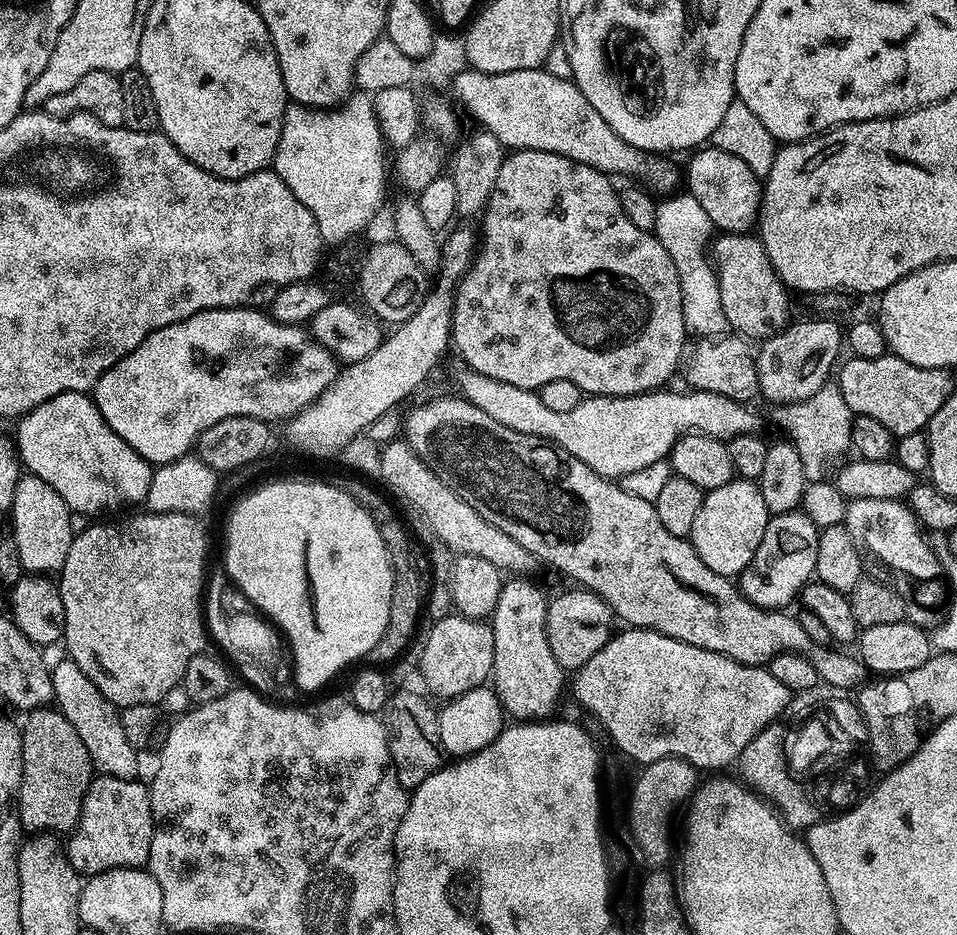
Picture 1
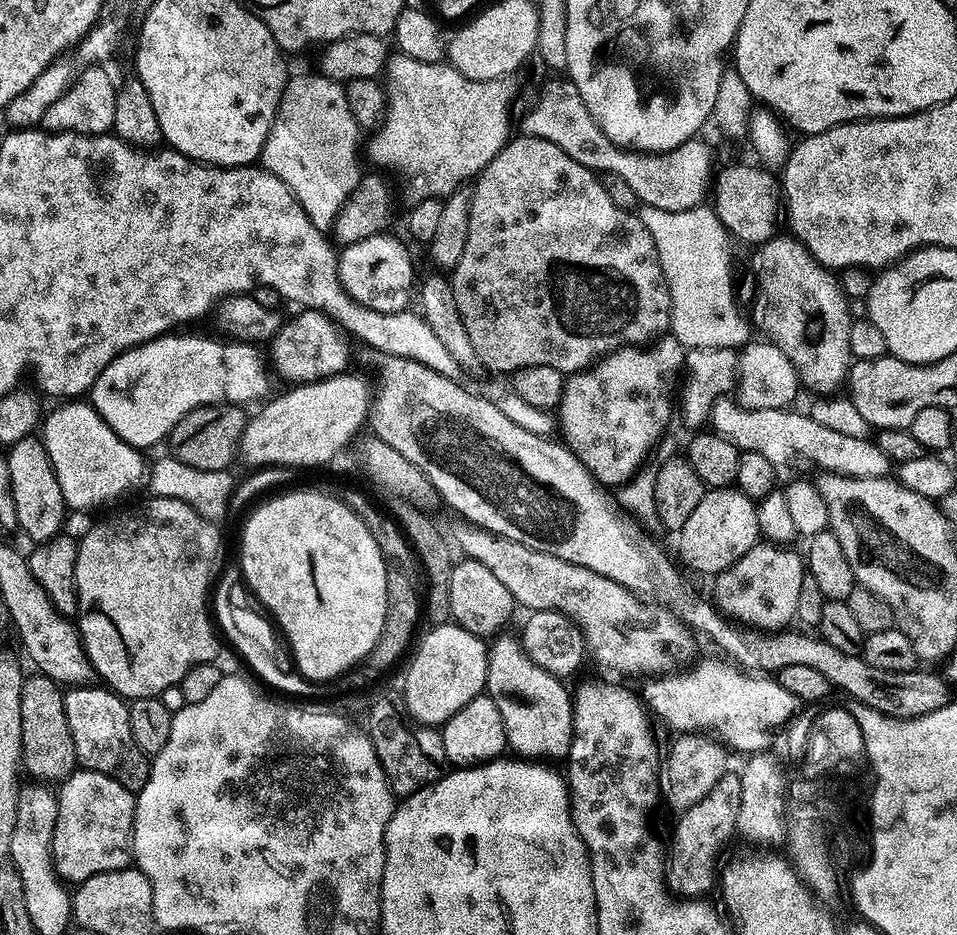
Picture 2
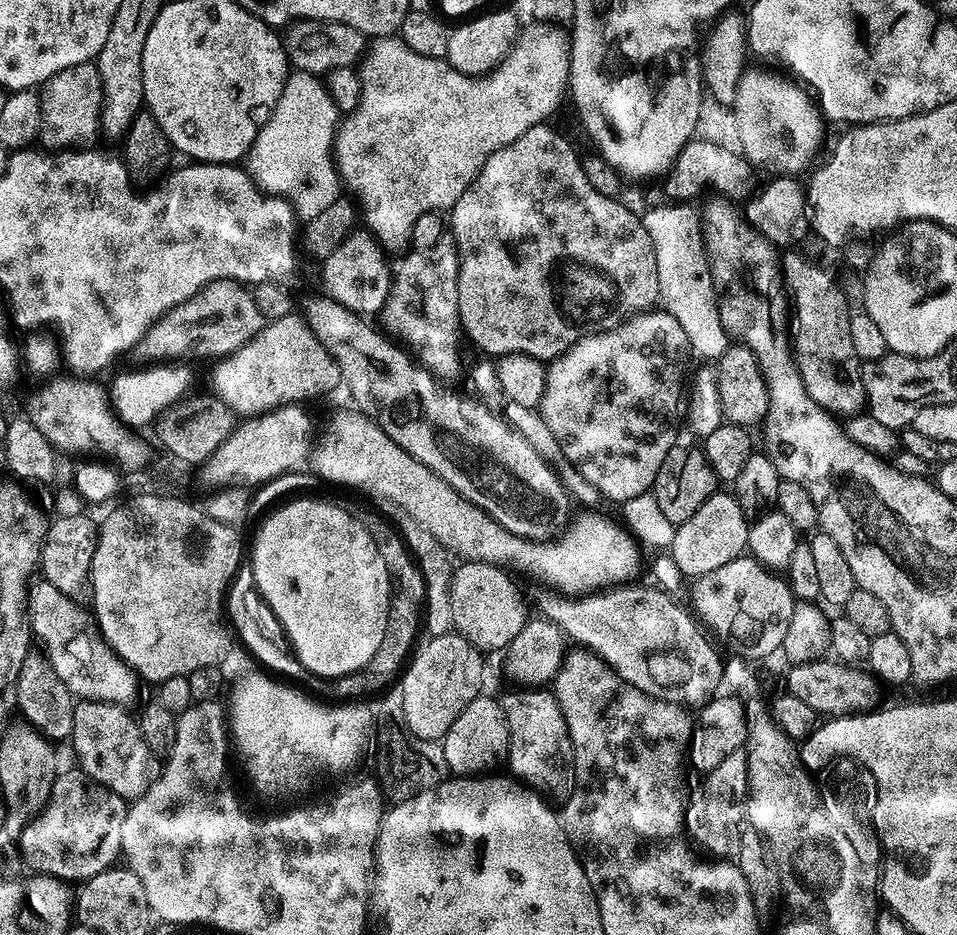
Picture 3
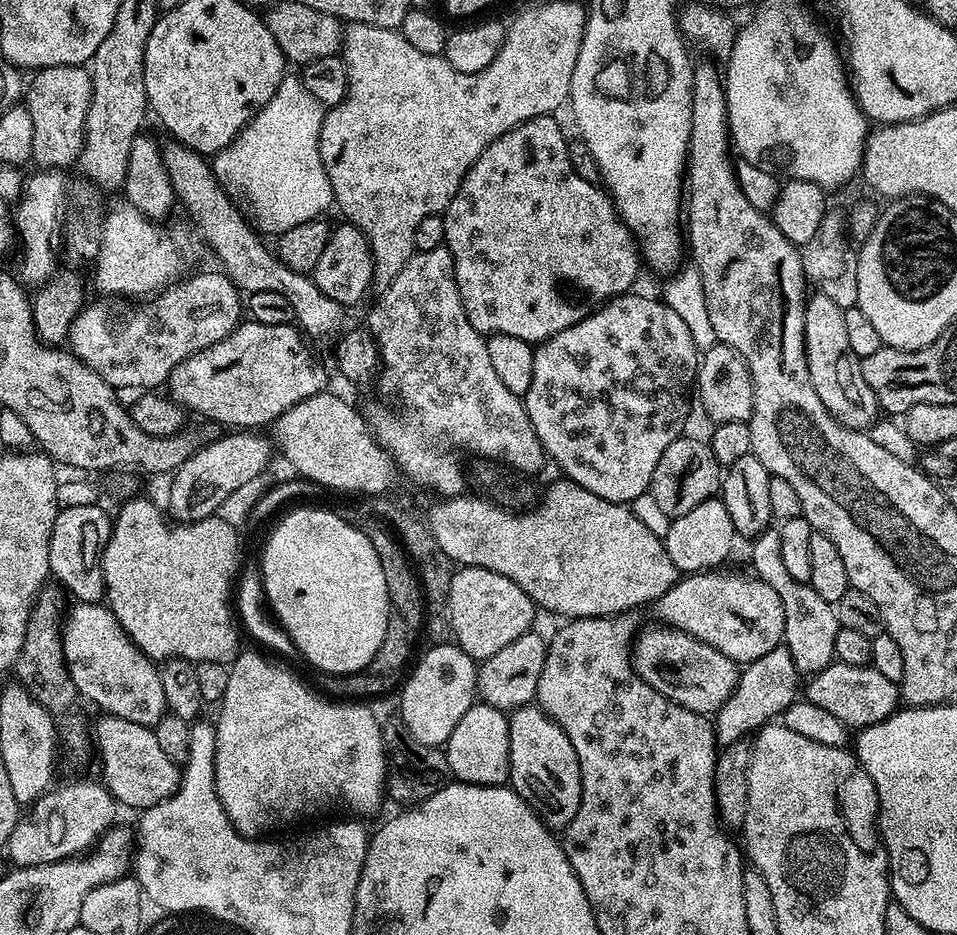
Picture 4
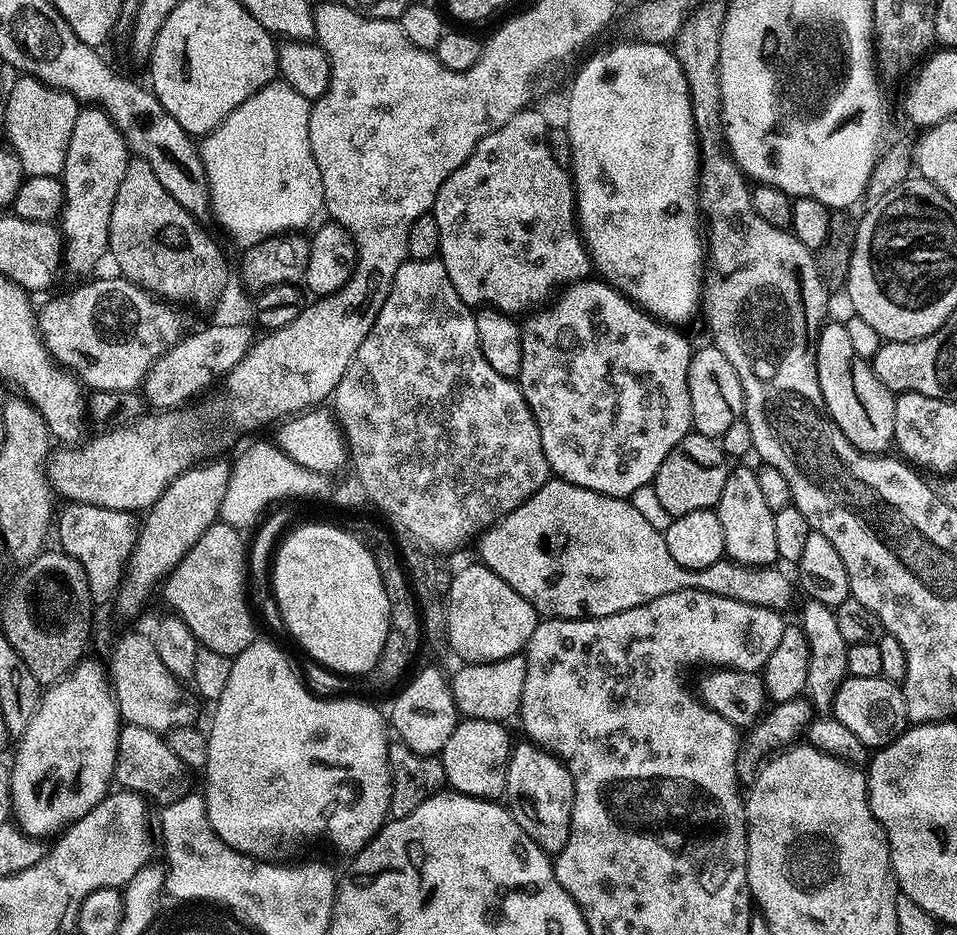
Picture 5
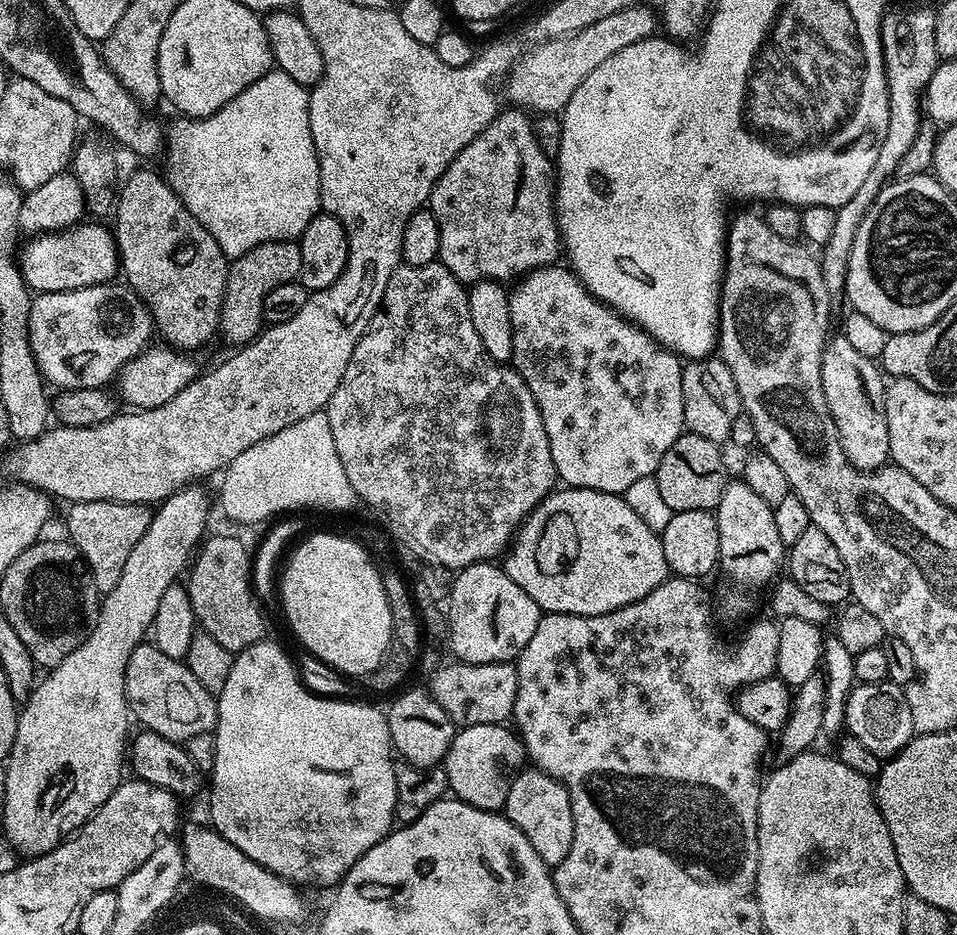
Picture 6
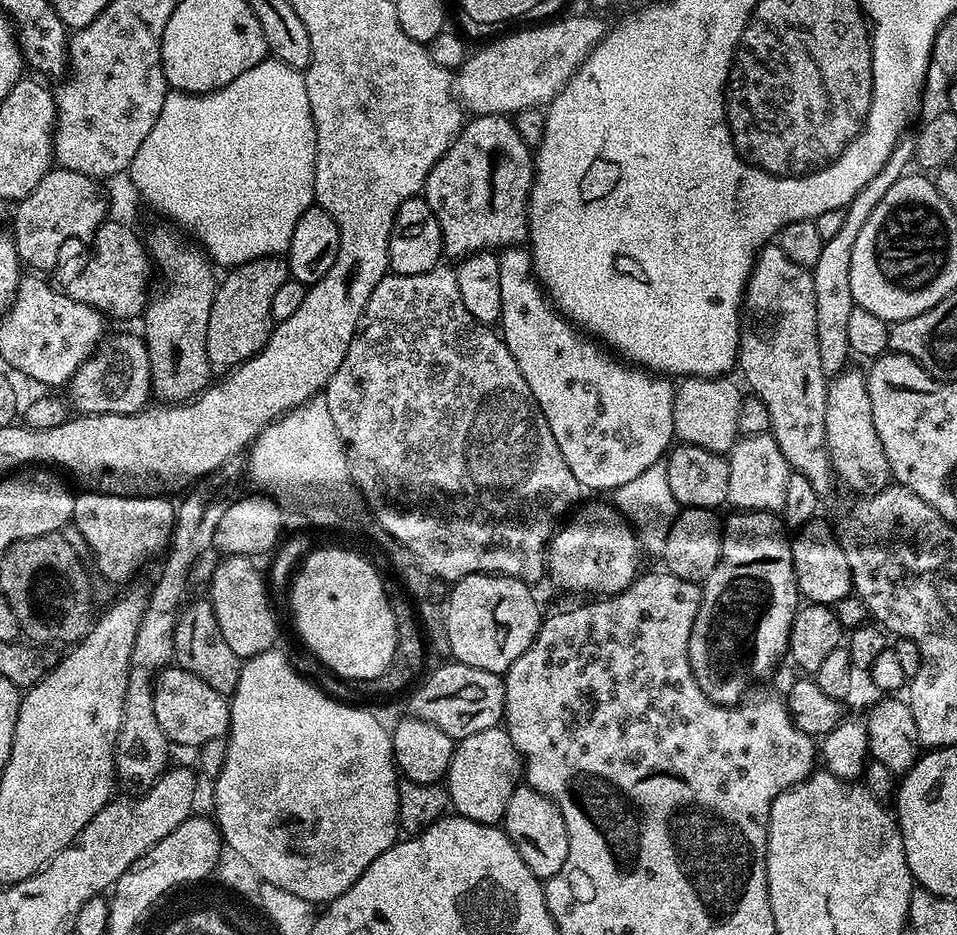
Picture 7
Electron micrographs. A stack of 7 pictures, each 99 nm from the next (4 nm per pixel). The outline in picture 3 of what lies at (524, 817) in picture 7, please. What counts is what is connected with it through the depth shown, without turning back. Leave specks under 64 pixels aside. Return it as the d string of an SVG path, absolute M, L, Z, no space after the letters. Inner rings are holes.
M544 686L518 688L517 692L508 692L505 696L499 697L508 727L506 764L507 767L512 767L511 775L549 797L575 793L576 767L572 739L560 703L556 700L555 691Z

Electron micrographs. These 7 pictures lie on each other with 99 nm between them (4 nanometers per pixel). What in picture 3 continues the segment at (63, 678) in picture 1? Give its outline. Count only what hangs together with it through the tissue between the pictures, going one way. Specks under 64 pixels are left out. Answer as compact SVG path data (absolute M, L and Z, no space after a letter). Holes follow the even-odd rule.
M80 700L74 710L74 726L70 737L70 745L76 751L79 771L85 772L91 780L114 790L126 801L134 801L160 776L162 760L157 753L146 746L146 738L142 738L140 726L135 715L128 713L129 709L122 704L111 704L106 700Z

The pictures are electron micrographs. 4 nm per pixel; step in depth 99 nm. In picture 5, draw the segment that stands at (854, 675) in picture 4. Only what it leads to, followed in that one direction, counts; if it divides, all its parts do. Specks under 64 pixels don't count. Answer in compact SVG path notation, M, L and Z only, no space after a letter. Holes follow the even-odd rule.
M882 675L874 678L845 676L834 694L831 715L842 722L842 726L847 726L851 732L858 734L858 738L862 738L870 750L884 748L891 740L901 736L910 724L903 687L897 681L887 680Z

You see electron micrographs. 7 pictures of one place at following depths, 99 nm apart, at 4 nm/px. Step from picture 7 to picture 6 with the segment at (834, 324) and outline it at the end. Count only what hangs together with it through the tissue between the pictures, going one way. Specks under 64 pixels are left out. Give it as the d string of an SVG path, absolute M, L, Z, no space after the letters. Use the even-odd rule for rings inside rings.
M920 4L917 8L896 8L884 13L880 27L880 41L884 51L884 73L888 83L888 101L890 102L890 122L886 122L886 138L882 138L882 150L878 150L878 158L870 174L866 174L862 186L842 207L836 209L834 230L830 238L819 249L818 259L822 270L822 282L826 282L829 297L845 295L846 274L850 266L850 250L854 250L854 238L858 234L858 226L862 226L862 218L870 210L870 206L878 198L881 190L889 184L899 170L902 158L908 153L922 121L922 105L924 91L928 89L930 78L941 58L934 46L935 7Z

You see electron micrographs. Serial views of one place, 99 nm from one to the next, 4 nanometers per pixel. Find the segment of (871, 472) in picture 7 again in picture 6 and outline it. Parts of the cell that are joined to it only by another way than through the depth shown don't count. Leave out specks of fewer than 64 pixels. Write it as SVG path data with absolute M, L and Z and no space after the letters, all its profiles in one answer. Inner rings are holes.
M836 334L825 343L822 354L822 390L826 394L826 406L834 418L834 426L840 435L842 450L846 450L846 458L850 458L859 472L874 472L889 463L890 434L886 430L886 414L884 413L885 377L878 367L877 361L862 358L846 342L843 334Z

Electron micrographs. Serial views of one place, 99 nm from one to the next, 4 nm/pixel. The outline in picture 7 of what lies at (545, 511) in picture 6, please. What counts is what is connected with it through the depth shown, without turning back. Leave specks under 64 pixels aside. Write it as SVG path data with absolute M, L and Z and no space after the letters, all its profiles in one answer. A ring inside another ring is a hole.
M611 503L582 504L571 513L572 521L561 528L559 525L548 541L547 579L552 579L564 592L593 592L591 595L596 598L614 596L641 575L639 535Z

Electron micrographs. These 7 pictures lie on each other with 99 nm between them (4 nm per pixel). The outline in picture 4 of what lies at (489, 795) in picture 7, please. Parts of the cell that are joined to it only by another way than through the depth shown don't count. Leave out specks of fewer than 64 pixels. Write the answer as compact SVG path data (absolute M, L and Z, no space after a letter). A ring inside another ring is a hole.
M474 702L466 714L462 714L454 734L450 734L446 745L449 773L461 784L482 786L504 786L509 783L510 734L505 709L495 708L483 702Z

